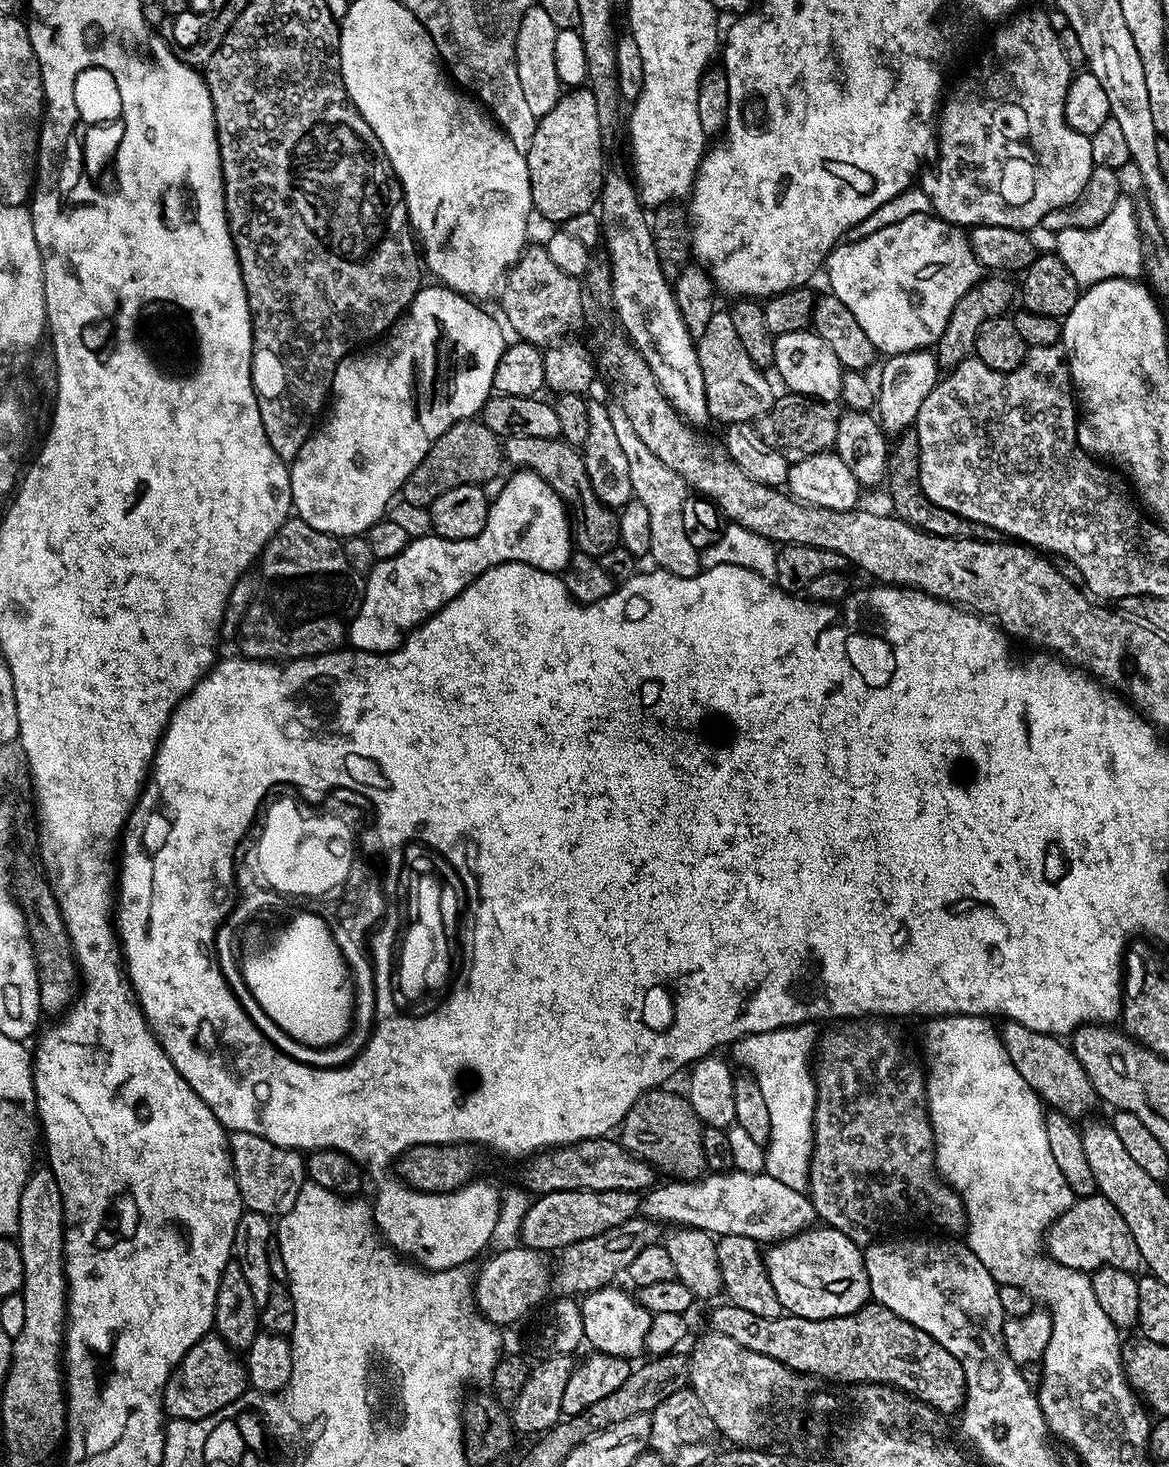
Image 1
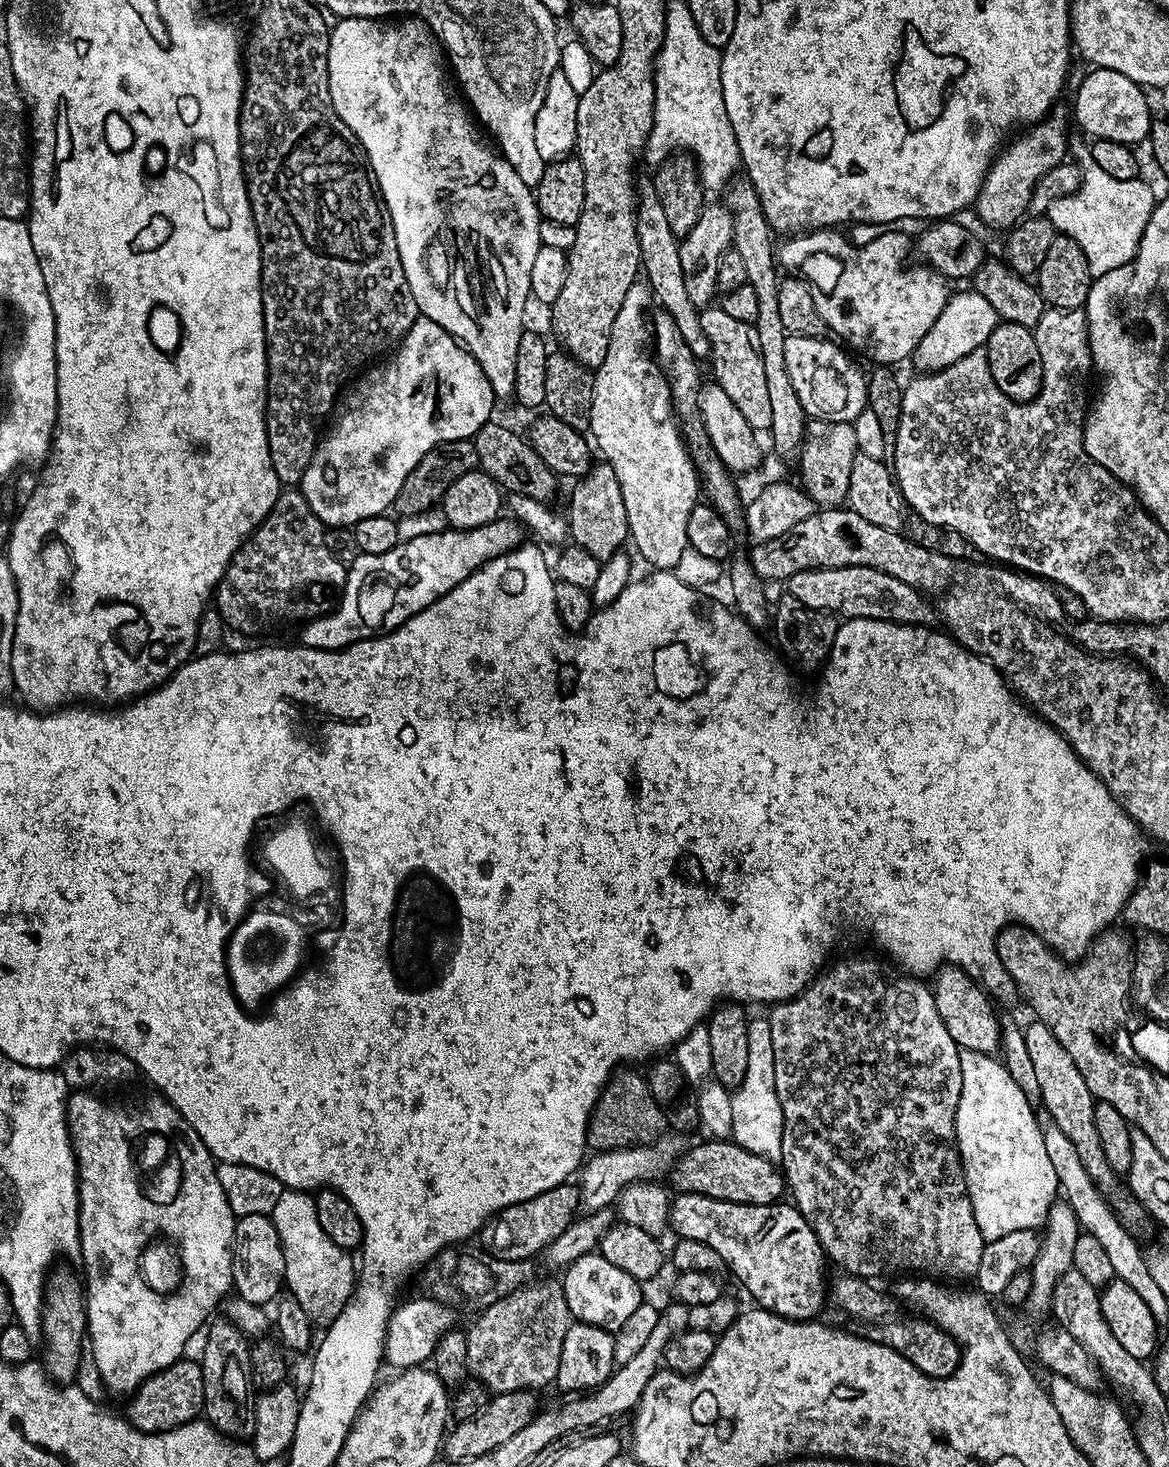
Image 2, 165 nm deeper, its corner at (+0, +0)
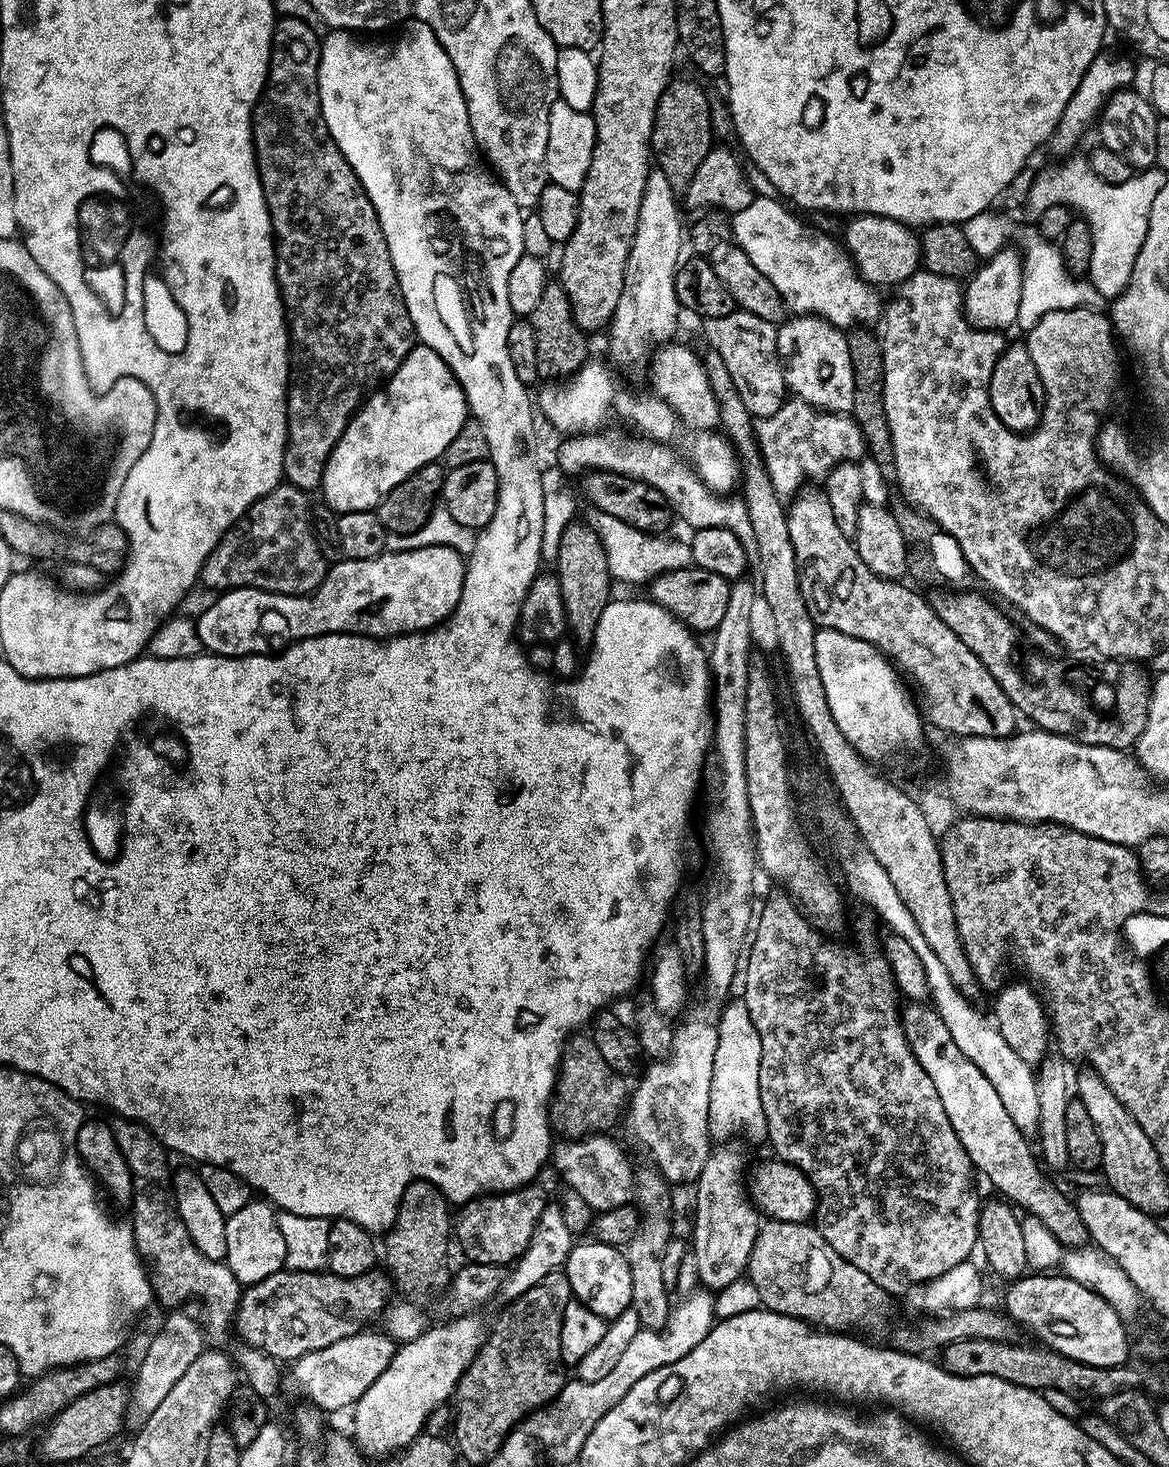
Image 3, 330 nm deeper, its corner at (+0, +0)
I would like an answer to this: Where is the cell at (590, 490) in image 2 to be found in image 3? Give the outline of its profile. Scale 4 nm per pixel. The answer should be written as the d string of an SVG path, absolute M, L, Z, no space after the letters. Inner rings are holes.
M571 522L562 531L561 545L558 546L554 563L554 574L562 586L562 602L568 619L567 631L577 645L588 646L596 636L598 618L602 618L602 610L606 610L613 595L611 592L614 577L608 568L606 550L598 538L596 529L591 523L578 523Z

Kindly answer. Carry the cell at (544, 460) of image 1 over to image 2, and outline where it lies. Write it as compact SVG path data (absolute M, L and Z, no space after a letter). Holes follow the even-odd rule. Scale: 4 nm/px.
M489 422L477 430L474 443L478 450L478 468L490 478L494 478L501 489L521 494L541 501L551 501L556 492L558 477L542 462L542 458L523 435L511 432L504 424Z

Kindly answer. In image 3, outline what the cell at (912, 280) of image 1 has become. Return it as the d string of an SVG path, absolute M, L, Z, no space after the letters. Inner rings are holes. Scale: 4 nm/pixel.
M756 196L750 206L746 206L746 210L731 213L732 240L736 247L743 250L746 258L750 258L750 262L754 262L754 266L758 266L758 270L762 270L762 274L774 282L774 290L778 290L785 305L793 313L822 316L841 330L872 326L875 320L877 323L882 316L882 300L880 304L880 296L876 293L879 291L861 278L852 263L852 257L837 241L836 245L826 233L807 228L795 214L797 215L787 203L779 199Z

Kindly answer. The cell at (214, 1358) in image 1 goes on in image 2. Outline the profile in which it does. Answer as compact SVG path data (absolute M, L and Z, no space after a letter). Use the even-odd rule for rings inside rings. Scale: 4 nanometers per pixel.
M181 1358L156 1372L131 1393L126 1419L137 1432L169 1432L197 1419L204 1410L202 1370L195 1359Z

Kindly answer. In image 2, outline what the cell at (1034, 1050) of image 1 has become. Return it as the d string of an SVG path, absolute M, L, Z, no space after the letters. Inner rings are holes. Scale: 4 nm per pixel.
M945 966L935 973L935 980L936 984L931 985L932 997L938 1006L938 1014L942 1014L942 1022L946 1022L946 1030L950 1030L950 1038L954 1038L963 1051L995 1053L1000 1047L1002 1024L999 1019L996 1021L988 993L960 968Z

